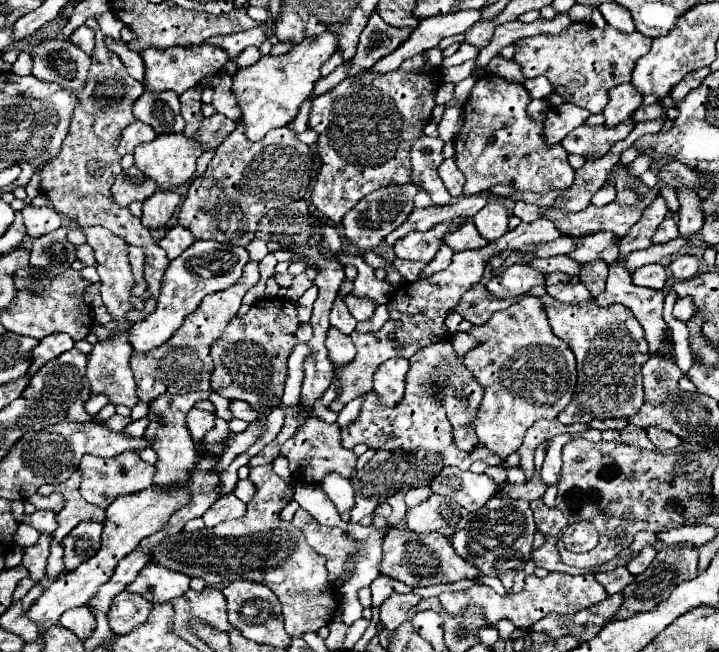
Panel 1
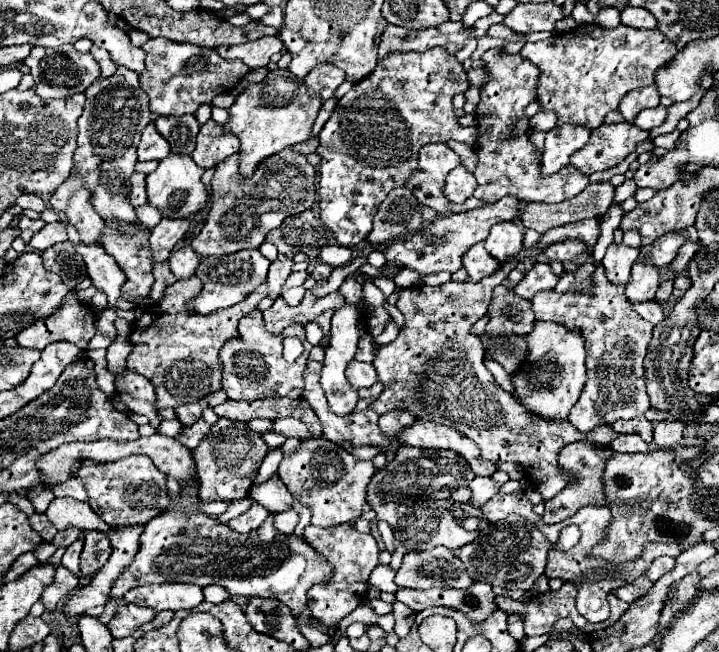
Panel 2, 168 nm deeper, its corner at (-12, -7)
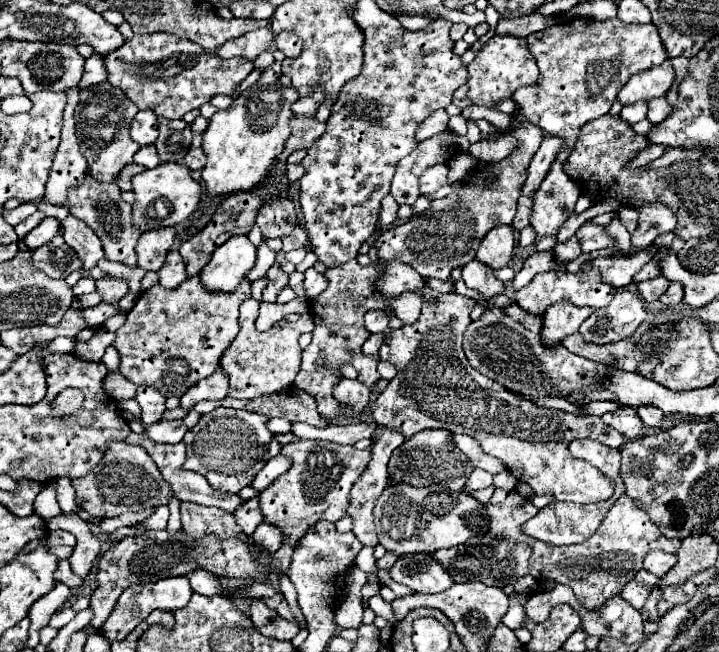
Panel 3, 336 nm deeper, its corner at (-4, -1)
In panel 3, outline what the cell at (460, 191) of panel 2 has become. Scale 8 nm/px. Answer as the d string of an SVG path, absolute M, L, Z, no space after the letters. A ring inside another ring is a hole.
M434 165L420 177L420 193L434 193L440 187L448 185L448 167L446 165Z

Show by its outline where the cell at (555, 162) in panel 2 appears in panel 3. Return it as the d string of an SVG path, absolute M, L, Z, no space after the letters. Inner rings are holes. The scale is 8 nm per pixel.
M544 137L540 149L536 151L530 167L528 167L528 179L524 183L524 195L532 195L532 191L536 191L540 187L540 181L544 181L548 167L552 165L556 153L560 153L560 149L564 149L564 139L560 137Z

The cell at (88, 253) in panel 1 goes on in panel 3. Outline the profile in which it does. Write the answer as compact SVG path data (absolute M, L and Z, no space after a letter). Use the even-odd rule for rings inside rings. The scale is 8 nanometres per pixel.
M68 215L62 223L62 237L64 241L78 253L80 261L82 261L82 273L88 275L88 271L92 271L100 259L104 259L104 249L102 243L98 239L98 235L80 219Z

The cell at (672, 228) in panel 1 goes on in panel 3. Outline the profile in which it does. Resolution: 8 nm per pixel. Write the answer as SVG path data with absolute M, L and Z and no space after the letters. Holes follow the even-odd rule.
M652 243L646 249L640 249L632 255L616 255L616 257L598 257L594 261L590 261L594 267L598 267L602 271L602 277L606 283L610 283L612 287L620 289L630 285L632 277L652 259L654 251L658 249L656 243Z

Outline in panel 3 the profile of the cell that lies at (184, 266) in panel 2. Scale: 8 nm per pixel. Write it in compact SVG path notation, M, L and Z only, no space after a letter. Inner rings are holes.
M170 251L162 269L158 271L160 275L160 285L168 287L168 289L174 289L178 287L188 275L186 275L186 269L184 269L184 261L180 257L178 251Z

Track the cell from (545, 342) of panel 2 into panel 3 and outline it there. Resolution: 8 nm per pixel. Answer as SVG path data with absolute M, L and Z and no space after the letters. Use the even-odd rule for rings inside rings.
M568 301L550 305L544 313L544 325L540 329L540 337L544 345L548 347L562 345L564 337L578 333L580 325L584 323L586 317L590 317L592 311L594 311L592 307L576 307Z

